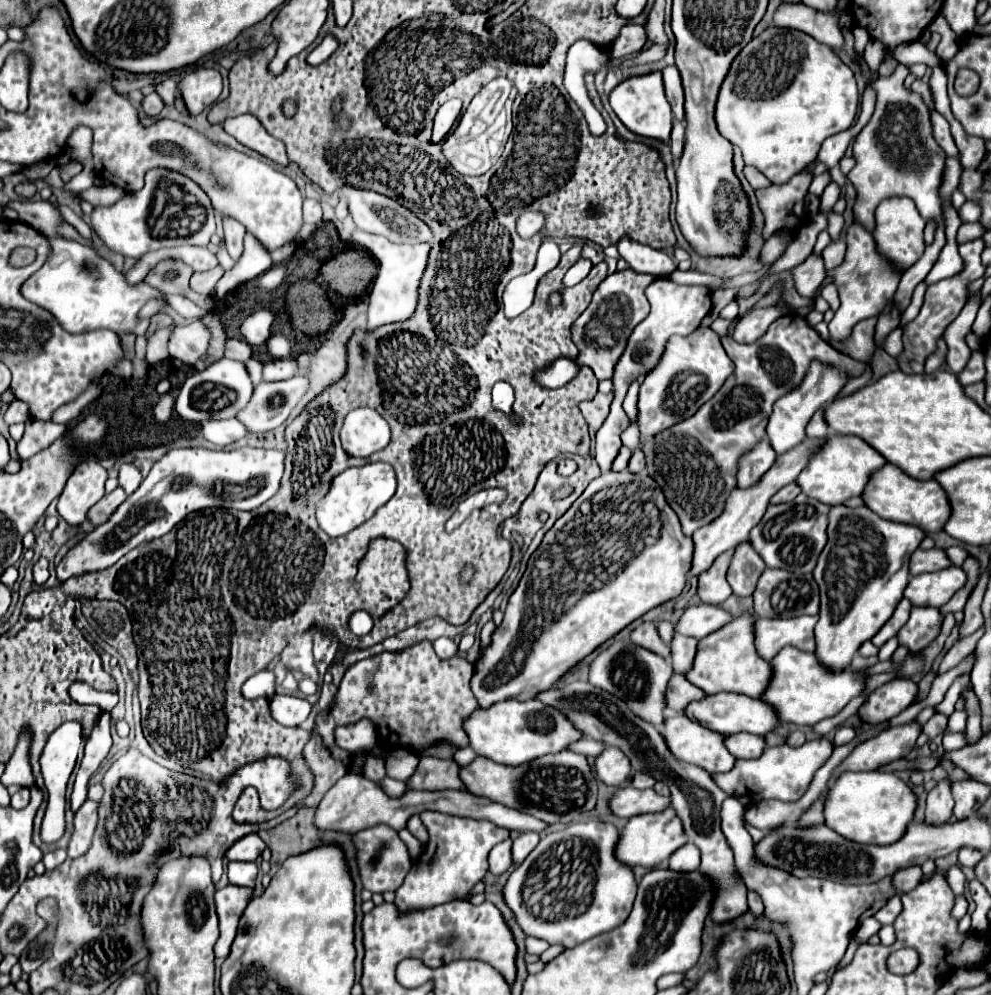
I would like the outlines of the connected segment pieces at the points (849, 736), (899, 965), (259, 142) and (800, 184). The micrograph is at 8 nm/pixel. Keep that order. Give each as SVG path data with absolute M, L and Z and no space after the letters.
M841 726L837 729L834 737L834 745L841 746L852 741L856 736L856 732L849 727Z
M899 950L899 952L893 952L889 956L889 970L895 974L913 972L915 964L917 964L917 956L911 950Z
M237 116L237 118L227 118L223 122L223 128L227 134L231 134L235 140L239 140L243 146L259 152L261 156L287 166L287 154L285 154L285 146L281 140L269 136L263 126L255 120L255 116Z
M803 172L785 184L771 184L769 188L757 190L759 206L765 214L765 238L781 228L799 228L805 224L805 194L813 177L812 172Z

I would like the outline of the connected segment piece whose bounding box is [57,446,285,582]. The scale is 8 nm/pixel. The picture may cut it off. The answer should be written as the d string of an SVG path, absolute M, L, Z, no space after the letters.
M173 448L157 460L141 486L119 506L119 510L93 532L89 532L57 566L61 582L71 576L99 572L113 566L121 556L139 546L167 534L189 512L203 508L237 508L255 510L273 498L283 476L283 450L239 448L239 450L207 450L207 448Z

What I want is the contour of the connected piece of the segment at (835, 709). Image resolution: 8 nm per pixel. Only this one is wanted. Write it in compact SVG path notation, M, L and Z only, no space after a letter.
M787 646L775 660L771 660L775 668L775 676L771 678L771 686L763 694L763 700L777 708L783 722L793 722L799 726L813 726L823 718L831 718L839 714L853 698L863 696L867 688L865 670L829 670L817 658L815 652L799 652L799 648Z

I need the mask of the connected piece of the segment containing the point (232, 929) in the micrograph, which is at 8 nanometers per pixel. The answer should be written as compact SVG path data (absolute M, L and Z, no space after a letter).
M225 886L217 890L215 894L215 904L217 904L217 916L219 916L219 930L221 936L215 944L215 956L217 958L227 958L231 942L237 932L237 922L247 908L249 900L253 898L253 888L247 886Z

